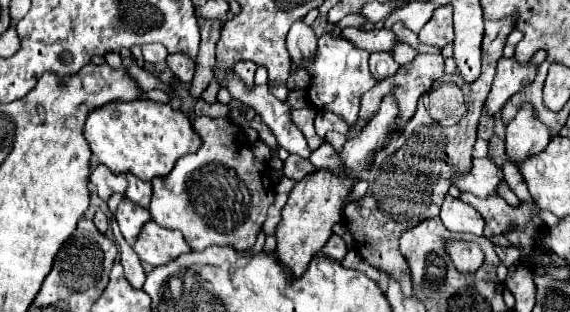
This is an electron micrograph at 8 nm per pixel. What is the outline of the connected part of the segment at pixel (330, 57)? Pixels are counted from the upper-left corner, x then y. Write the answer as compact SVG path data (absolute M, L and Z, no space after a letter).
M323 34L319 38L319 44L313 56L315 58L303 62L303 70L311 76L311 84L307 88L307 98L311 106L315 106L317 110L329 110L341 116L351 126L359 114L361 96L367 90L371 90L371 86L375 86L377 82L369 72L369 64L367 64L369 52L357 48L347 38Z

